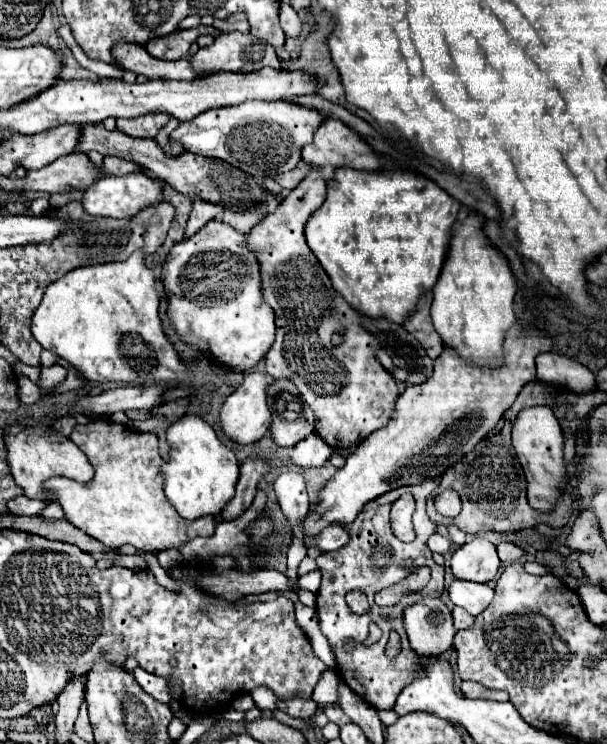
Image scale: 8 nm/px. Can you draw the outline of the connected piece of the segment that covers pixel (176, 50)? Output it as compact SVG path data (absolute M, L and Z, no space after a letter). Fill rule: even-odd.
M197 25L193 29L177 29L165 37L155 37L151 41L147 41L145 49L149 51L149 55L157 57L157 59L167 59L167 61L173 61L173 59L183 59L189 55L189 45L199 37L199 35L217 35L217 31L213 27L203 27L203 25Z

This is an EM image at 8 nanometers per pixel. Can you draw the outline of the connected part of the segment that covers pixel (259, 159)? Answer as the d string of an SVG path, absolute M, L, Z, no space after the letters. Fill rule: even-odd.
M245 101L241 105L209 109L193 121L181 123L171 141L203 157L215 157L243 169L243 173L263 179L287 173L301 161L303 145L313 141L315 129L327 115L293 101Z

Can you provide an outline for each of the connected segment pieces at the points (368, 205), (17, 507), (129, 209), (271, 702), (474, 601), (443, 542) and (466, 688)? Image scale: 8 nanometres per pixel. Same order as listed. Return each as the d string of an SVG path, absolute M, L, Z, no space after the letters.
M335 169L333 179L327 183L325 203L309 217L305 225L307 245L329 275L333 289L341 293L355 311L361 311L367 317L385 317L389 321L403 323L415 309L419 295L431 291L441 273L449 247L451 225L457 219L461 203L435 183L419 181L427 181L427 177L409 171L377 173Z
M25 495L11 499L9 505L7 505L9 513L13 513L13 515L39 515L39 511L43 507L45 507L45 501L41 501L41 499L29 499Z
M129 173L123 177L101 177L95 181L85 193L83 193L83 207L89 215L101 215L101 217L113 217L113 219L129 219L135 217L139 211L157 205L163 197L163 183L157 179L147 177L145 173Z
M255 689L255 691L251 691L251 697L253 697L253 701L255 701L255 705L261 709L261 711L265 711L265 713L273 713L277 707L275 707L275 695L269 691L269 689Z
M455 579L449 587L449 597L455 605L467 609L473 617L477 617L493 601L493 589L485 583L471 583L471 581Z
M433 533L429 537L429 549L433 553L445 553L449 549L449 539L447 537L441 537L439 533Z
M463 681L461 683L461 691L465 697L469 699L489 699L495 691L489 691L489 689L483 689L483 685L479 683L471 683L471 681Z

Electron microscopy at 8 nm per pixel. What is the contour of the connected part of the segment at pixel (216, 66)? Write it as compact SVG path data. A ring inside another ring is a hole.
M239 31L233 33L223 33L215 39L213 45L209 47L201 47L195 55L191 55L191 67L195 69L197 75L201 73L211 73L211 71L233 71L233 73L253 73L259 71L263 67L273 67L273 69L281 69L281 63L277 59L277 53L271 45L267 45L265 41L259 41L253 35L245 35Z

